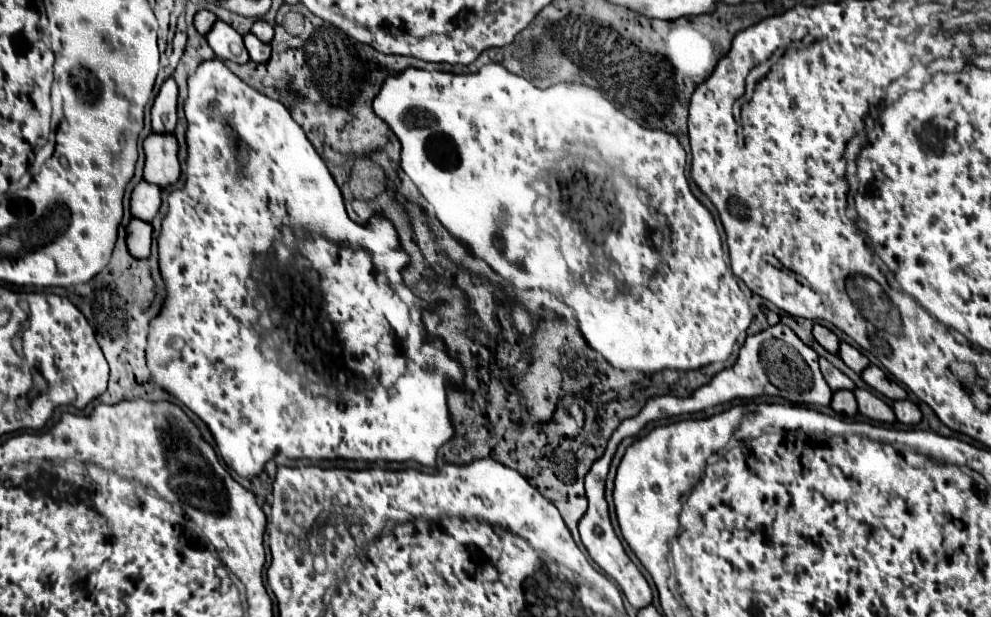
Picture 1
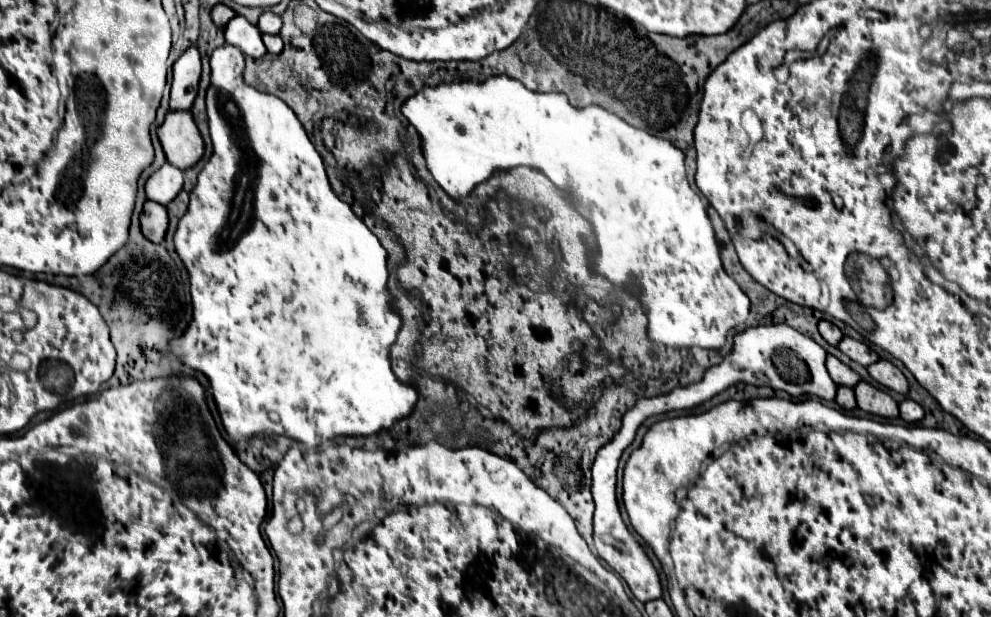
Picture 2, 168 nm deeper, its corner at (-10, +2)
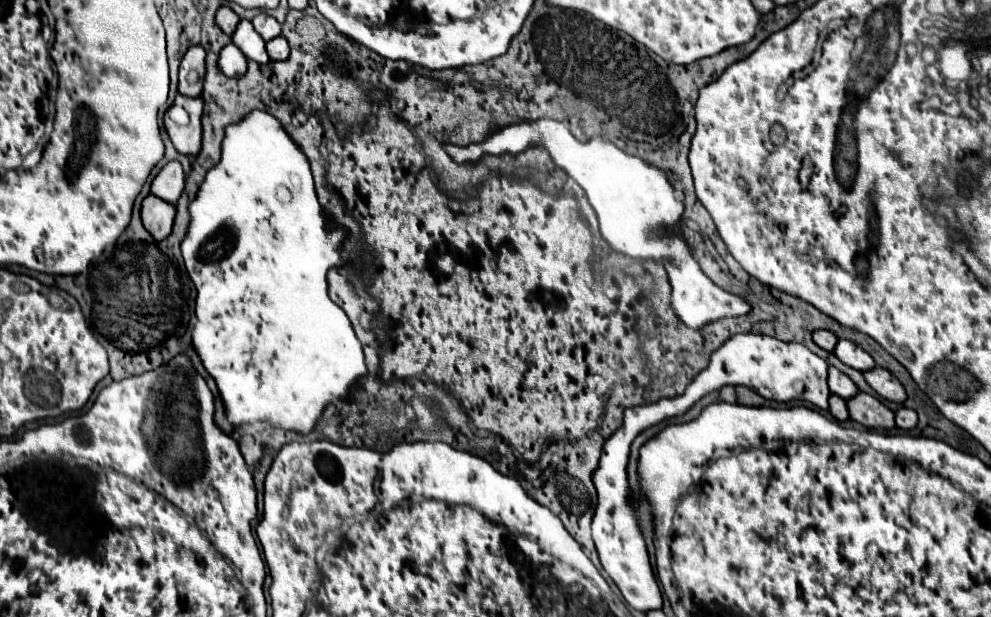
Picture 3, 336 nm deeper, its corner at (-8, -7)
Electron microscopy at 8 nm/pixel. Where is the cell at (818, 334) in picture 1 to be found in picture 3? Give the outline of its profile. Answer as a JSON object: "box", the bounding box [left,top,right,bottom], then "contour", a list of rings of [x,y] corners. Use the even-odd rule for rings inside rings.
{"box":[814,330,838,352],"contour":[[[816,330],[816,332],[814,332],[814,342],[816,342],[820,348],[832,352],[834,346],[836,346],[836,342],[838,342],[838,338],[836,338],[832,332],[828,332],[828,330]]]}

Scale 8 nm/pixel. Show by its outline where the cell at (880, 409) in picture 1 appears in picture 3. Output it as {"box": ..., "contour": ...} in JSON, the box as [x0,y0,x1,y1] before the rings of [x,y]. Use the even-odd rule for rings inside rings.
{"box":[846,392,894,430],"contour":[[[858,392],[846,404],[850,410],[850,418],[856,420],[858,424],[866,428],[886,428],[886,430],[894,428],[894,412],[886,408],[878,398]]]}

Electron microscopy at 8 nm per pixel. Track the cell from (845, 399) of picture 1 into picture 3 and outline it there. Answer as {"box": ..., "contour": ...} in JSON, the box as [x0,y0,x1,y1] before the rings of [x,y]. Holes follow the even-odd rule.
{"box":[830,396,848,420],"contour":[[[830,396],[830,412],[834,418],[838,420],[848,420],[848,408],[846,408],[846,400],[840,396]]]}

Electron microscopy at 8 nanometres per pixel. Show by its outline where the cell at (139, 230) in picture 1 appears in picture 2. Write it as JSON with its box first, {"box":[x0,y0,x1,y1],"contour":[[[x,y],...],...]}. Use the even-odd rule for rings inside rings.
{"box":[140,201,168,243],"contour":[[[146,201],[144,203],[142,217],[140,217],[140,223],[142,223],[142,233],[150,241],[160,243],[164,239],[166,229],[168,229],[168,213],[166,213],[166,207],[160,205],[160,203],[154,203],[154,201]]]}

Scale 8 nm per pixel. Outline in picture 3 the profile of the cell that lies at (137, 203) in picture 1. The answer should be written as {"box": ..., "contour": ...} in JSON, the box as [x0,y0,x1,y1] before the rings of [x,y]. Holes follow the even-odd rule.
{"box":[150,162,184,204],"contour":[[[168,162],[158,172],[158,176],[150,186],[150,194],[158,196],[160,200],[166,200],[168,204],[176,204],[182,190],[184,190],[184,172],[180,162]]]}

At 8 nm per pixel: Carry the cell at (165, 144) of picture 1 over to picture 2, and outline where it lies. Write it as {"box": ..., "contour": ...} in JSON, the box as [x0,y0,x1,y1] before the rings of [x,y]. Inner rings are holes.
{"box":[158,111,204,169],"contour":[[[168,111],[164,123],[158,127],[158,137],[164,147],[168,163],[176,163],[176,167],[180,169],[192,167],[204,155],[204,139],[194,123],[192,111]]]}

